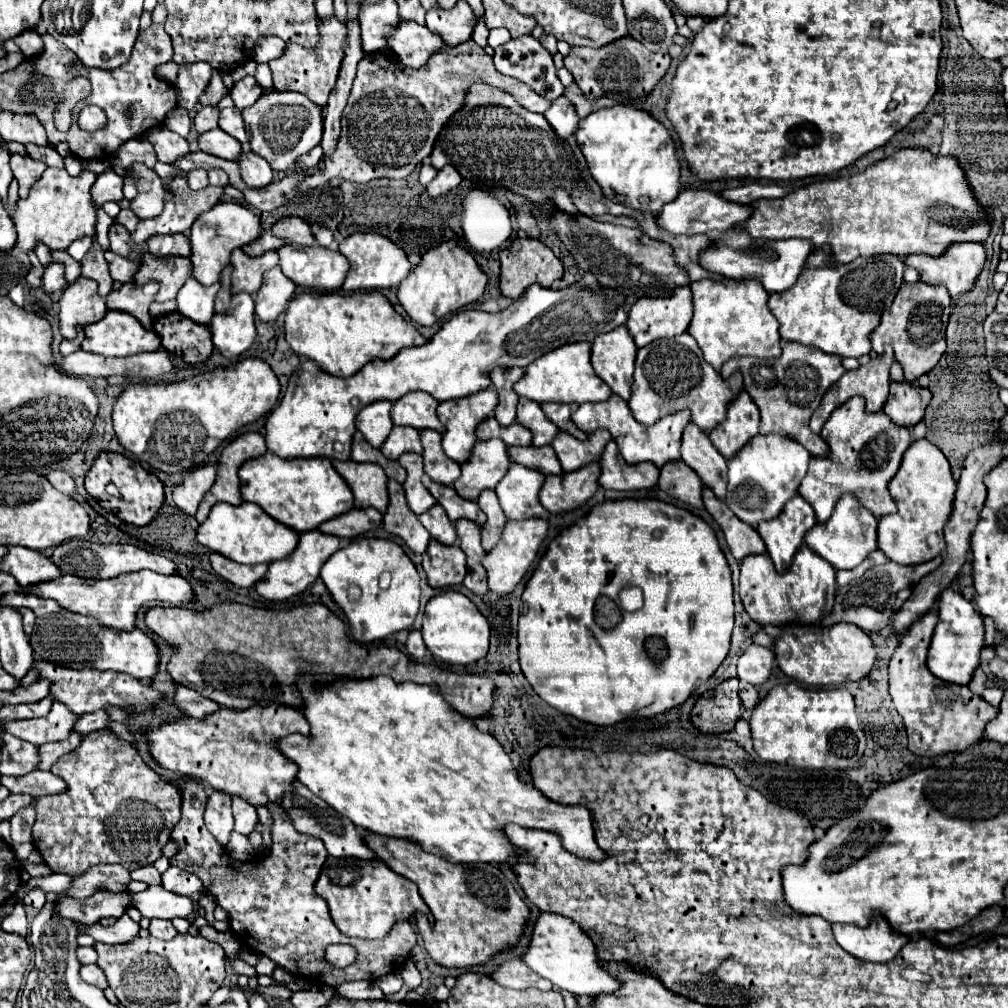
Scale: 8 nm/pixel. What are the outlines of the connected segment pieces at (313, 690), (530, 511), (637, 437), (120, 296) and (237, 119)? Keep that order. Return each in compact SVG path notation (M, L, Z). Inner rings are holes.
M301 676L299 678L299 690L303 692L303 714L307 716L307 722L311 724L311 736L299 736L299 734L291 734L285 736L283 740L279 740L279 750L289 758L295 760L295 764L299 766L299 782L303 786L307 786L313 794L317 794L319 798L323 798L327 804L331 804L331 808L335 808L339 814L347 816L359 830L369 830L381 836L393 836L393 838L403 838L409 840L413 844L419 844L425 852L435 854L451 864L513 864L513 860L517 860L519 848L515 844L509 842L509 838L505 836L505 826L507 824L519 824L523 828L541 828L541 830L549 830L561 836L563 848L579 858L587 858L587 860L603 860L607 854L597 846L595 836L593 836L593 820L591 820L591 812L585 806L565 806L565 804L557 804L549 798L545 798L533 784L525 784L519 780L519 774L515 772L511 758L507 756L507 752L503 750L503 746L491 736L491 734L483 734L477 730L477 726L465 718L463 714L459 714L451 704L447 704L443 700L443 696L439 694L439 688L435 684L415 684L415 682L393 682L393 678L389 676L377 676L371 680L337 680L329 686L315 686L315 678L313 676Z
M511 462L507 474L497 484L495 492L499 504L509 520L521 518L549 518L549 512L539 504L539 488L545 476L531 468Z
M611 394L609 400L605 402L587 402L587 404L581 404L577 410L575 410L575 424L579 424L579 428L583 428L583 432L591 434L595 432L597 428L607 428L613 436L613 440L617 442L623 458L631 464L639 464L639 462L653 462L655 466L663 466L667 460L675 460L679 458L679 446L681 446L681 432L683 428L689 424L691 420L691 412L687 410L681 410L681 412L675 412L675 414L669 414L669 416L663 416L659 418L659 422L655 422L653 426L643 426L639 424L627 402L623 398L619 398L617 394Z
M155 280L137 286L133 282L123 284L121 290L113 290L105 302L109 310L123 310L129 312L131 316L135 316L147 330L151 330L151 316L149 316L149 306L155 300L155 294L159 290L159 284Z
M223 108L221 116L219 116L219 128L225 130L227 134L231 134L235 140L239 140L243 148L249 146L247 132L245 132L245 122L243 122L239 110L235 110L235 108Z

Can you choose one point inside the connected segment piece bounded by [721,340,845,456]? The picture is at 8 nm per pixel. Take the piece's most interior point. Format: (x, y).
(787, 390)

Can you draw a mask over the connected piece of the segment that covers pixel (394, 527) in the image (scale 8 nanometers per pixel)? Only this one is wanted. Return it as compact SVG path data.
M389 480L389 508L383 516L383 526L387 532L399 536L405 540L405 544L417 552L423 554L427 550L427 544L431 540L429 532L423 528L423 524L417 520L417 514L411 512L405 500L403 486L397 480Z

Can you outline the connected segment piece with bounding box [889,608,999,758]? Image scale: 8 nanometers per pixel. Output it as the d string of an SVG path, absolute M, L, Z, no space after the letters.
M935 608L919 618L913 628L909 628L891 662L889 662L889 692L895 702L897 712L901 714L907 736L909 736L909 750L917 756L941 756L949 752L963 752L969 746L977 744L983 738L985 724L999 714L999 708L987 704L981 696L973 694L969 686L957 686L953 682L945 682L935 678L927 666L927 644L931 642L933 630L937 624Z

